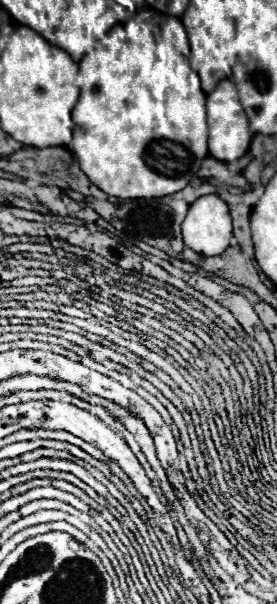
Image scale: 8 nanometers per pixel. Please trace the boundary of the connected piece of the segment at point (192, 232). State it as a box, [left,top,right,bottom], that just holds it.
[182,195,232,255]

